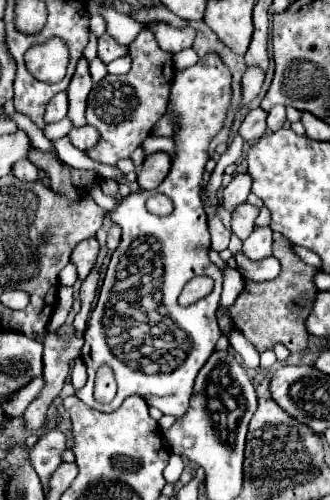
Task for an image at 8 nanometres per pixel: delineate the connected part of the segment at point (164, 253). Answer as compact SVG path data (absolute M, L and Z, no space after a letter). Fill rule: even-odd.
M208 53L196 65L192 65L184 71L178 71L176 77L172 79L170 97L168 97L168 111L174 115L174 125L176 125L176 131L172 137L174 139L174 153L170 155L172 167L170 167L168 177L152 191L130 193L128 197L124 197L120 201L116 211L106 213L106 217L122 229L122 241L120 241L118 249L112 253L110 265L106 269L106 277L104 277L104 283L102 283L102 289L98 295L98 303L92 311L92 321L88 317L88 325L84 331L84 347L80 353L80 357L88 369L88 381L82 389L76 391L76 397L92 409L114 411L122 405L122 401L126 397L140 395L146 399L146 403L150 407L158 407L164 415L172 415L172 417L180 419L188 409L188 401L192 397L192 387L194 387L196 375L204 367L208 357L212 355L214 345L222 335L218 321L216 321L216 309L220 305L220 293L222 293L222 273L206 255L206 251L210 247L210 233L208 233L208 225L206 225L206 213L202 209L200 191L202 191L204 165L210 159L208 145L222 131L230 103L232 103L232 73L216 53ZM156 193L162 193L172 199L174 211L170 215L158 217L158 215L152 215L146 211L146 199ZM196 275L212 277L214 289L204 299L188 305L188 307L182 307L178 303L180 291ZM102 365L108 365L112 369L116 385L118 385L118 393L108 405L98 403L94 399L94 377Z

